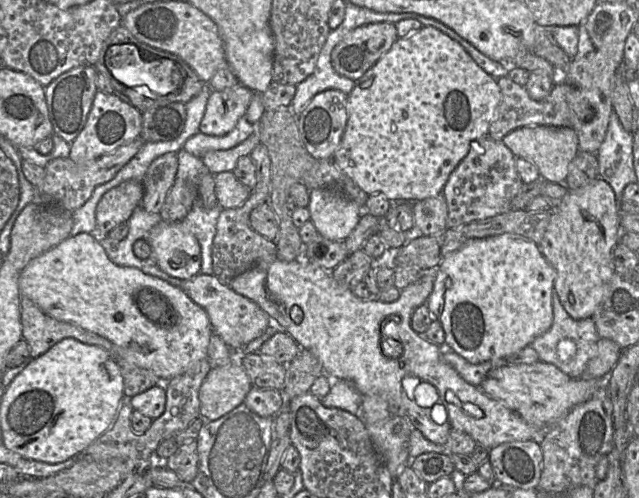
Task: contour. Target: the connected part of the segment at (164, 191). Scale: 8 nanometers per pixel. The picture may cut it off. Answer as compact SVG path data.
M168 152L151 163L143 179L144 196L141 201L148 213L160 213L177 178L177 170L176 152Z

